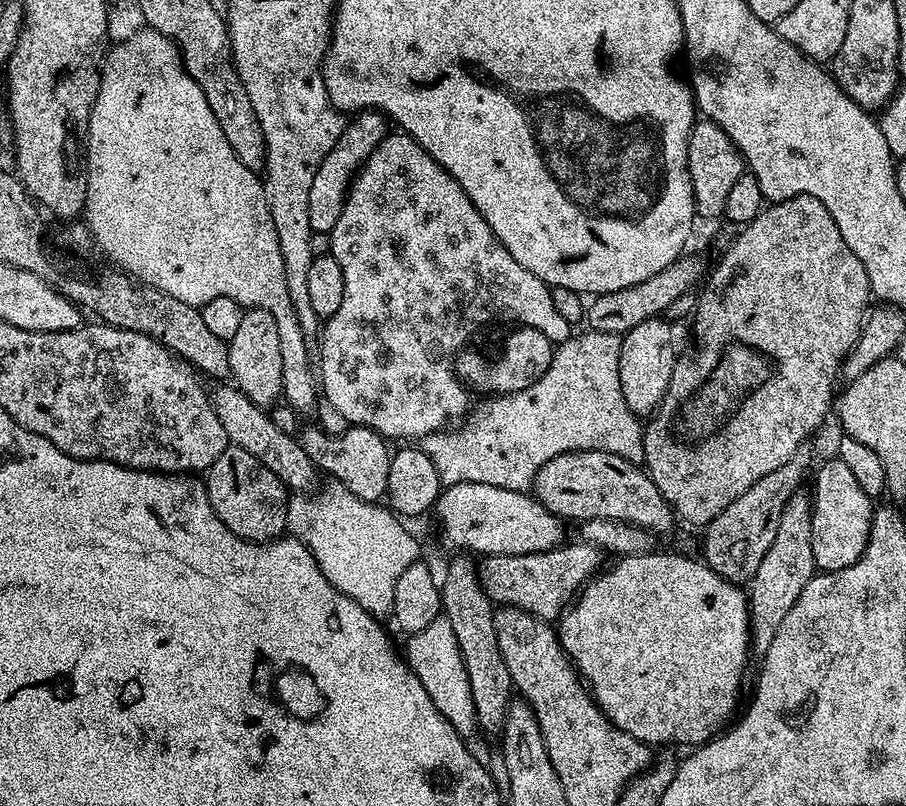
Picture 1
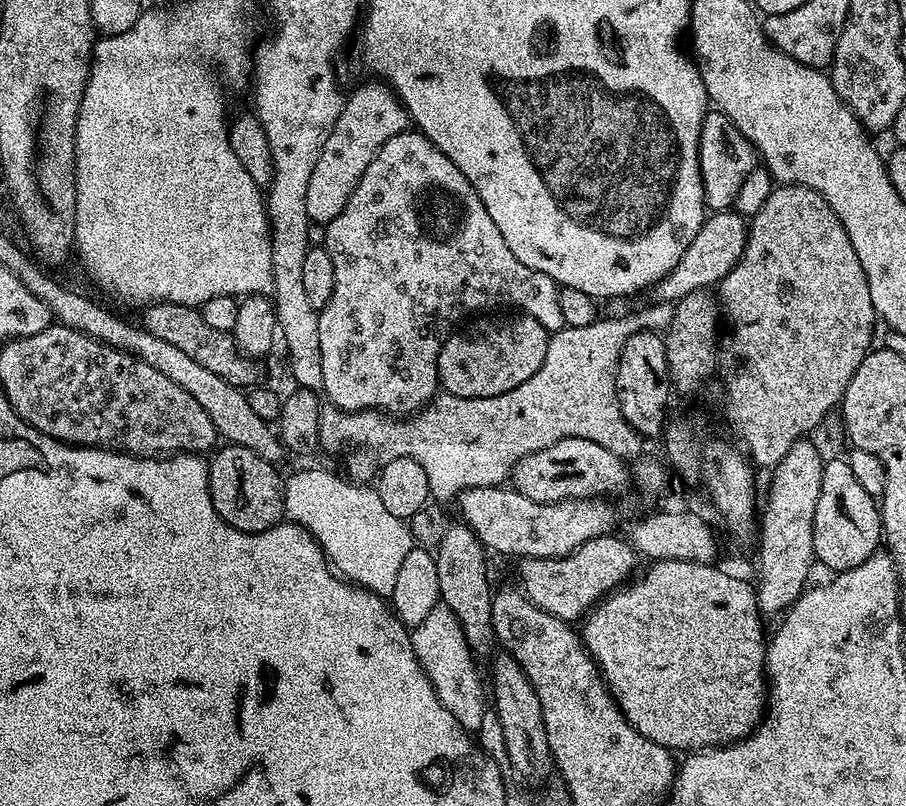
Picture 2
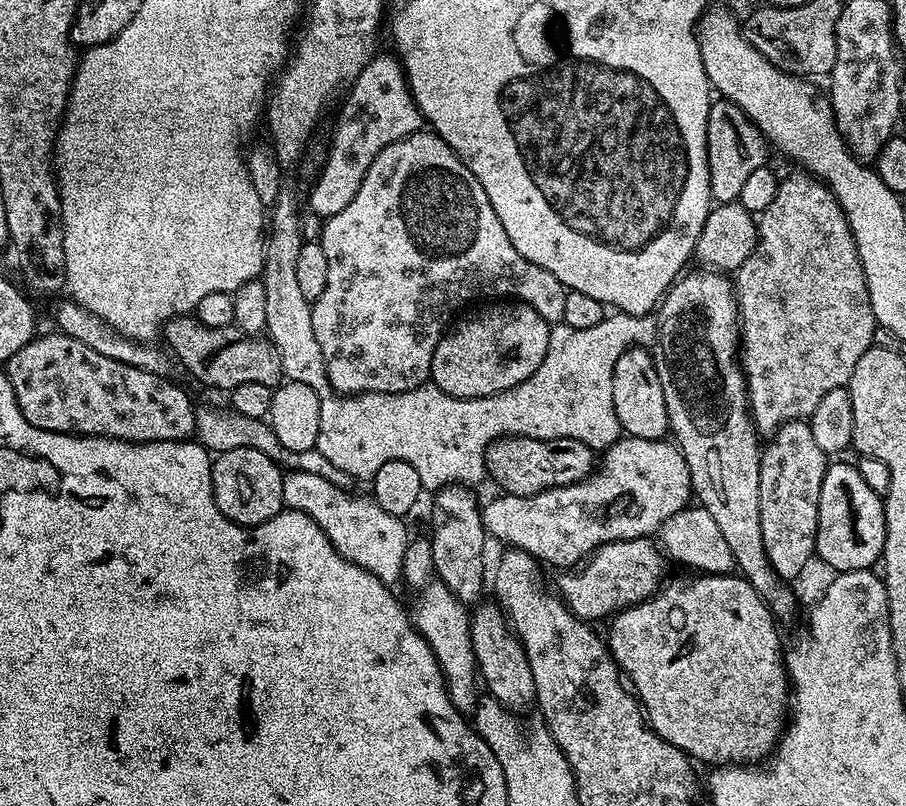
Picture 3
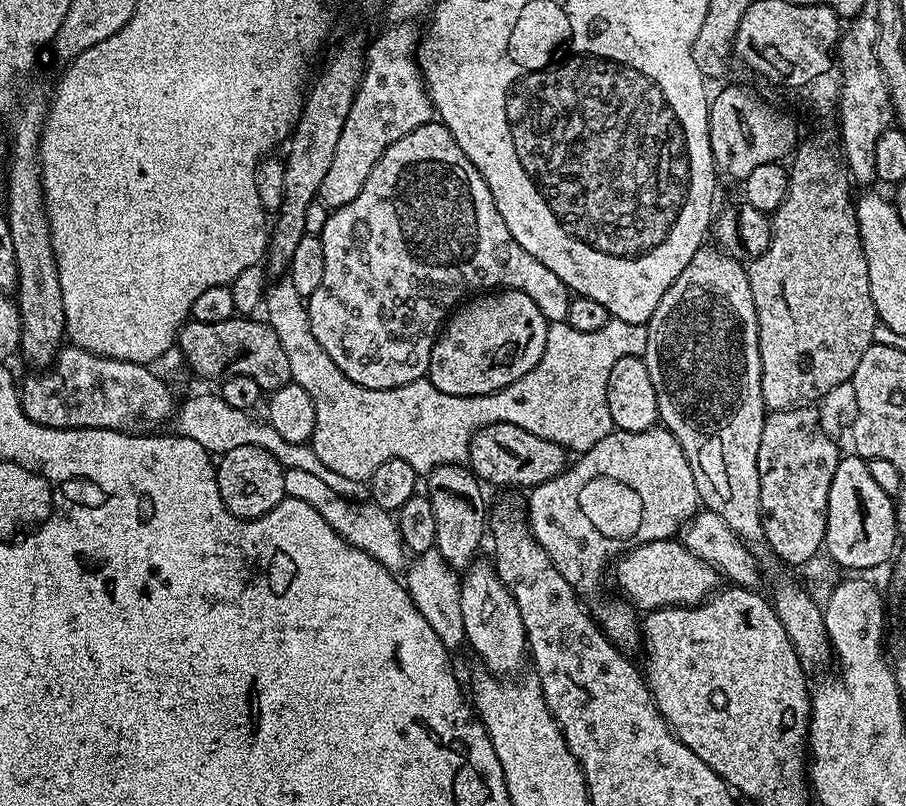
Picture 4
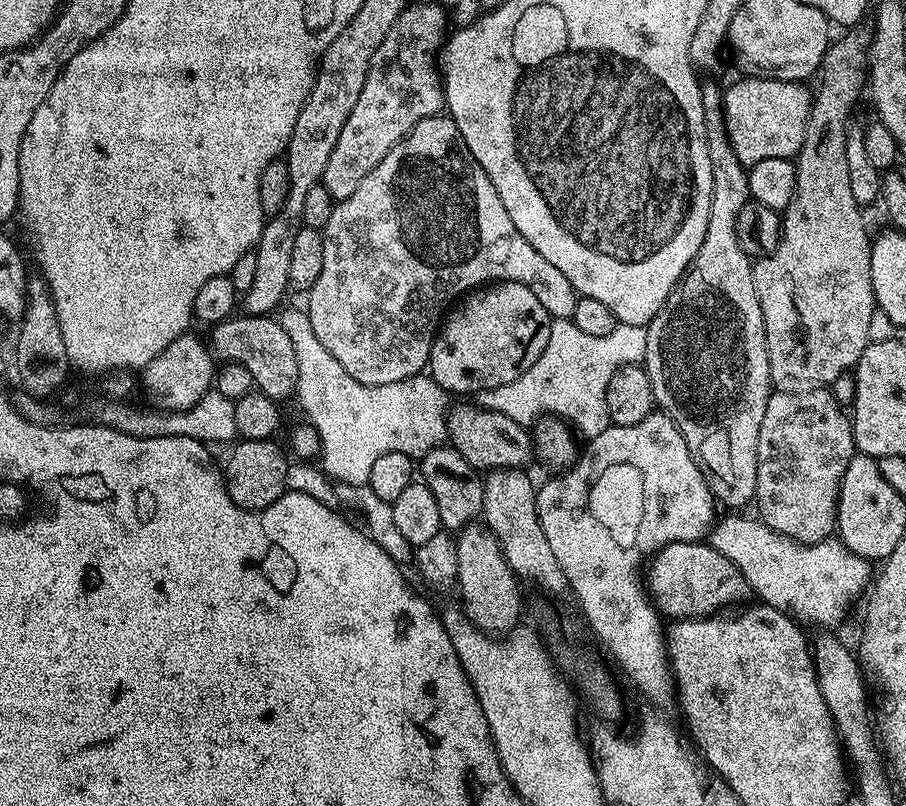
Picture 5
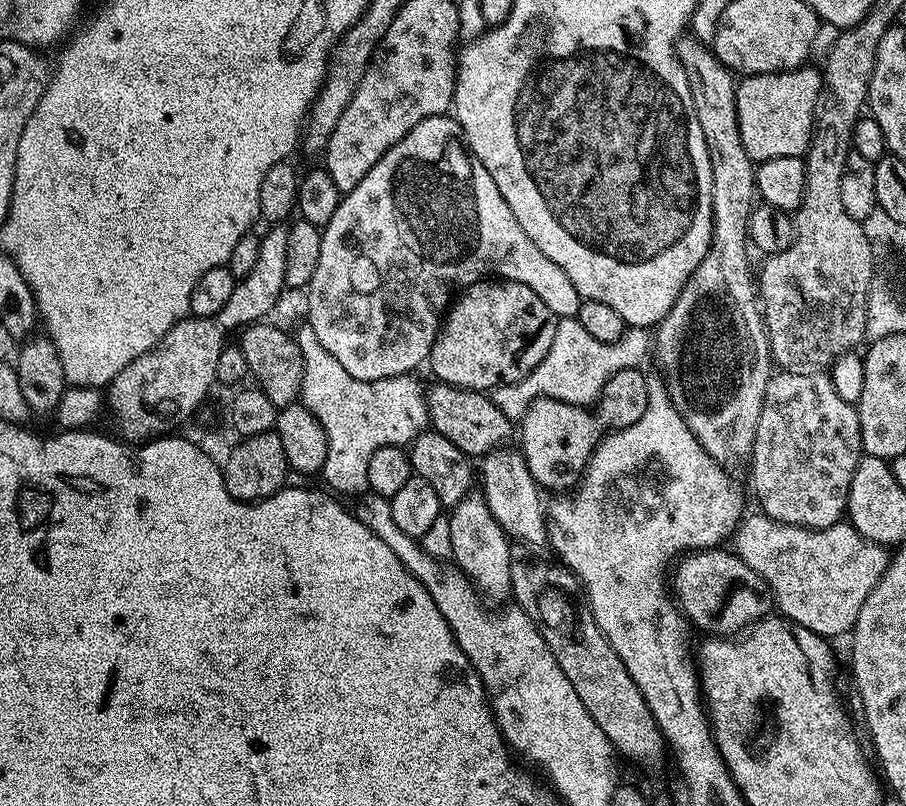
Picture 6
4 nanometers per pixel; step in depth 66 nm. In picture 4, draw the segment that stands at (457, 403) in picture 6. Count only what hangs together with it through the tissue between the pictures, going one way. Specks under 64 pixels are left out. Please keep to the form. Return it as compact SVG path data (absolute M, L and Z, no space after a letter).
M498 422L480 428L474 433L470 442L467 463L477 480L485 485L497 484L498 487L504 488L500 490L520 490L516 488L531 490L569 467L568 456L569 453L561 444L538 438L538 434L530 434L522 430L522 426Z

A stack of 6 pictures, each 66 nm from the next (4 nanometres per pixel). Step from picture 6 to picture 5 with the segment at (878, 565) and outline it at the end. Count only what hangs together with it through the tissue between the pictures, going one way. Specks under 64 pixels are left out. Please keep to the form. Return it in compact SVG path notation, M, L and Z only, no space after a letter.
M744 514L724 515L712 525L712 548L730 558L742 578L746 578L749 589L755 595L757 592L760 595L757 597L763 603L787 612L805 625L820 624L816 626L824 630L836 626L832 624L838 623L847 614L852 599L860 591L863 593L873 579L873 565L858 558L858 554L841 544L839 539L829 538L817 544L797 544L795 540L770 530L763 519L747 520Z

